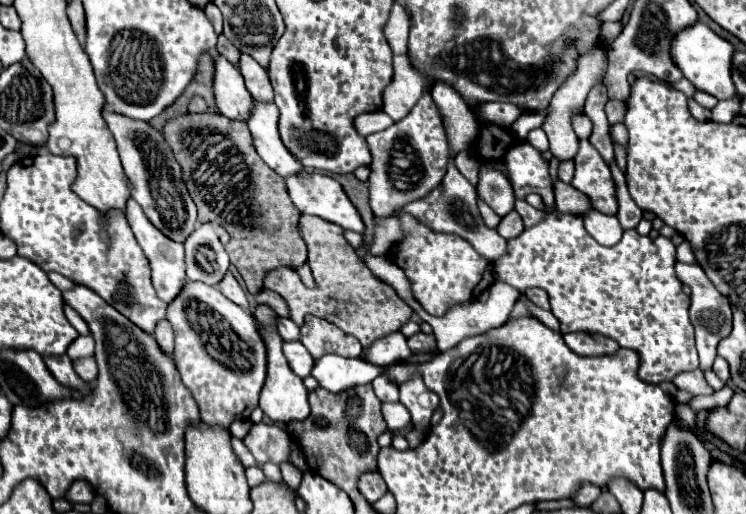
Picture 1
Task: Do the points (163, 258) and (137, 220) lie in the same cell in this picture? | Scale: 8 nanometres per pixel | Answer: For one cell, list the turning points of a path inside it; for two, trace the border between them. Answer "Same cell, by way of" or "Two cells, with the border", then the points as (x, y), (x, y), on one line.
Same cell, by way of (150, 240)

